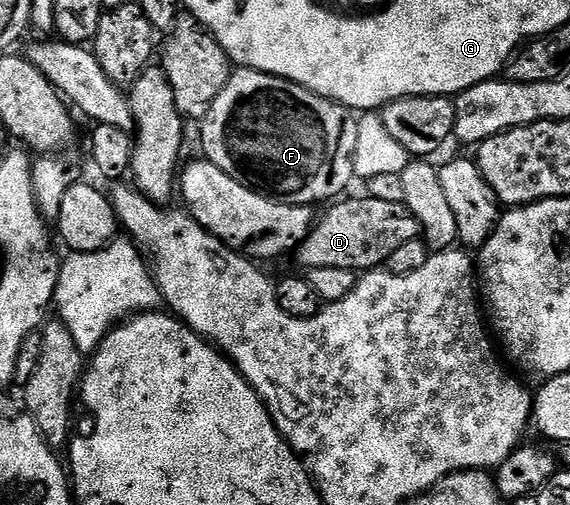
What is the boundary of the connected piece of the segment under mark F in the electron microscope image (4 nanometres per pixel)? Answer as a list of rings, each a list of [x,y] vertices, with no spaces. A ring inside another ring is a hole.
[[[240,67],[229,74],[224,88],[214,97],[210,109],[204,114],[200,127],[203,158],[218,165],[222,173],[234,177],[242,185],[260,195],[269,196],[290,205],[306,207],[317,205],[323,199],[331,200],[340,174],[352,166],[353,144],[344,140],[344,122],[350,116],[349,108],[331,99],[323,99],[313,91],[249,67]]]

